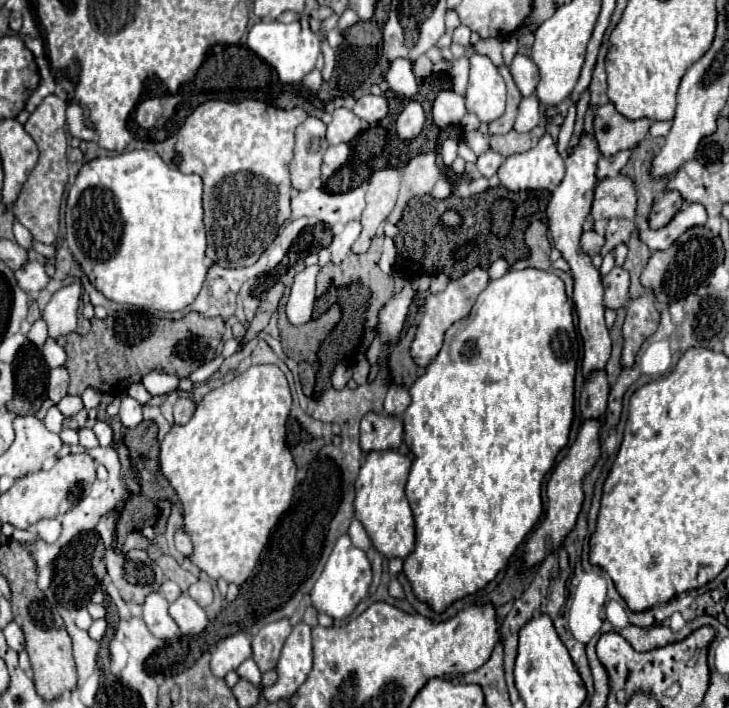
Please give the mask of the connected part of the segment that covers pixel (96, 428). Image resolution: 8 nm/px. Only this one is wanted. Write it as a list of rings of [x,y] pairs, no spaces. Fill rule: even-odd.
[[[97,419],[97,421],[95,421],[95,425],[93,425],[93,433],[97,435],[99,445],[103,445],[103,447],[111,445],[111,427],[109,427],[105,421]]]

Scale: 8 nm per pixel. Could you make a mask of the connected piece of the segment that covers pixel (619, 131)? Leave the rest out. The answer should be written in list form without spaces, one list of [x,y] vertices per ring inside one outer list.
[[[607,103],[597,109],[593,121],[593,133],[599,143],[601,155],[613,155],[621,149],[633,149],[649,133],[651,121],[647,117],[631,121],[617,113],[617,109]]]

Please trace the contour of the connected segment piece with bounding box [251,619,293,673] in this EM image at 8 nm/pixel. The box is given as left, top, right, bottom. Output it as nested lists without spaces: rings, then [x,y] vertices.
[[[281,619],[281,621],[261,627],[261,631],[253,637],[253,641],[251,641],[253,643],[253,659],[263,673],[277,667],[281,647],[283,647],[285,639],[289,637],[291,629],[293,627],[291,627],[289,619]]]

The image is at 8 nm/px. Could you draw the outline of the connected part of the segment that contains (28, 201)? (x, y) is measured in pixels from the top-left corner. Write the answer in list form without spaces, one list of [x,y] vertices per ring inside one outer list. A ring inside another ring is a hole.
[[[49,95],[27,119],[25,131],[37,143],[39,161],[35,169],[31,171],[29,179],[25,181],[25,185],[21,187],[21,193],[13,205],[15,219],[33,233],[35,241],[41,241],[45,245],[53,245],[59,235],[59,209],[61,209],[61,199],[63,199],[63,191],[67,185],[67,175],[69,175],[67,173],[65,107],[67,107],[67,101],[59,99],[57,95]]]

